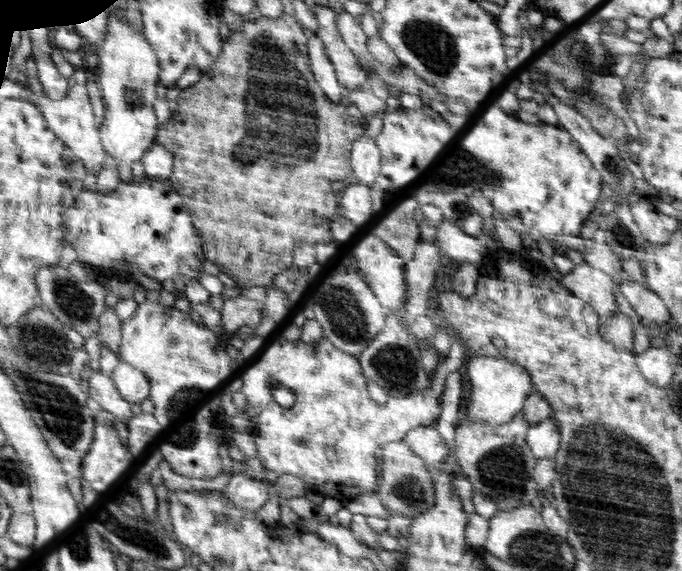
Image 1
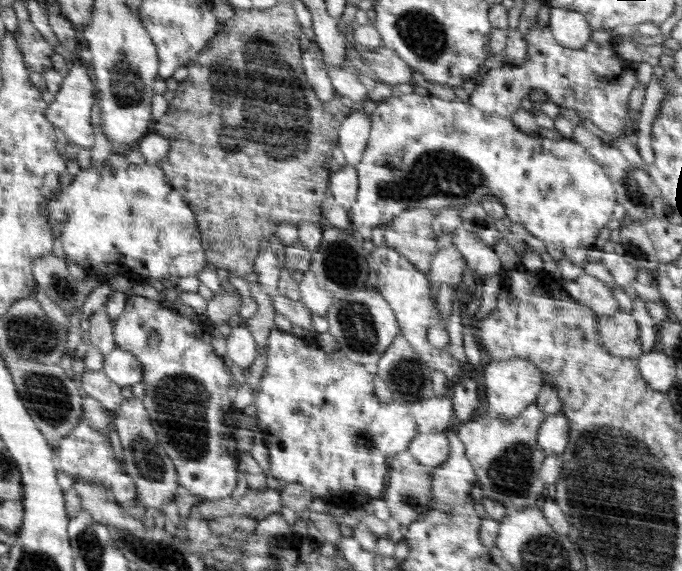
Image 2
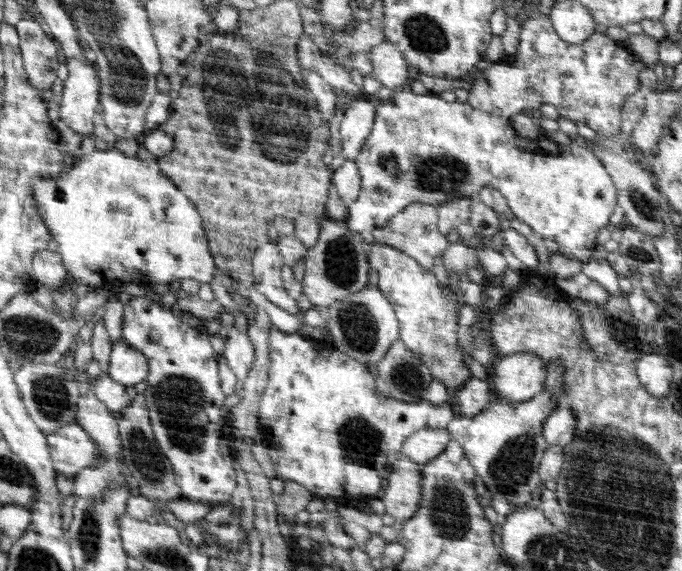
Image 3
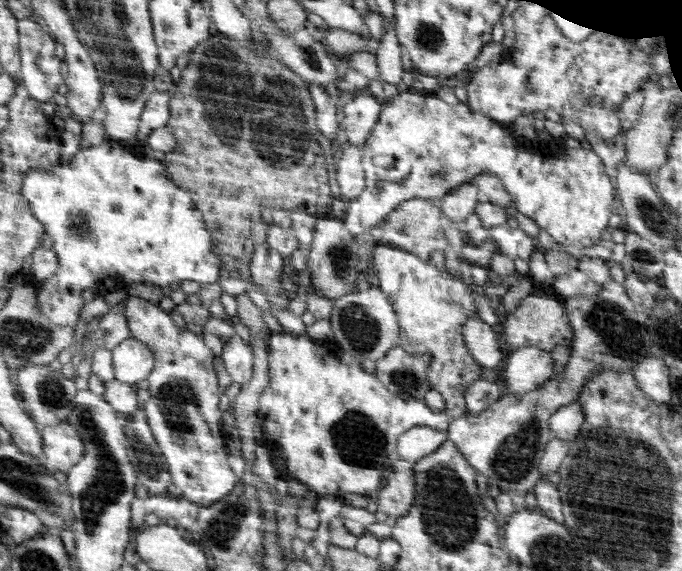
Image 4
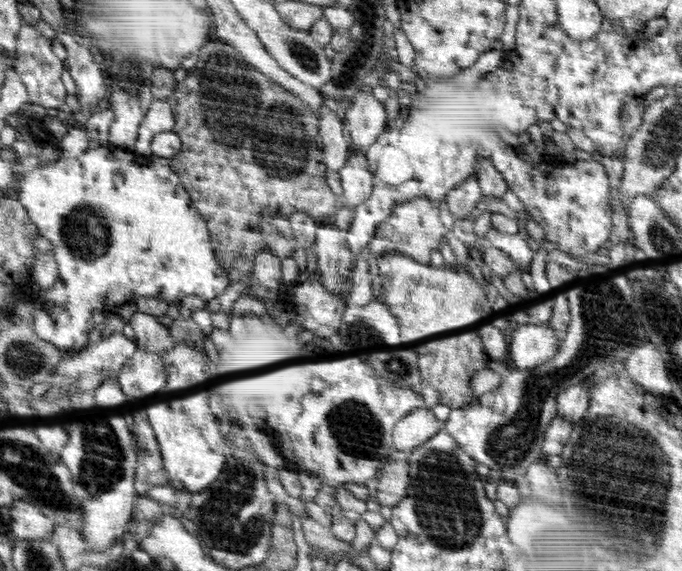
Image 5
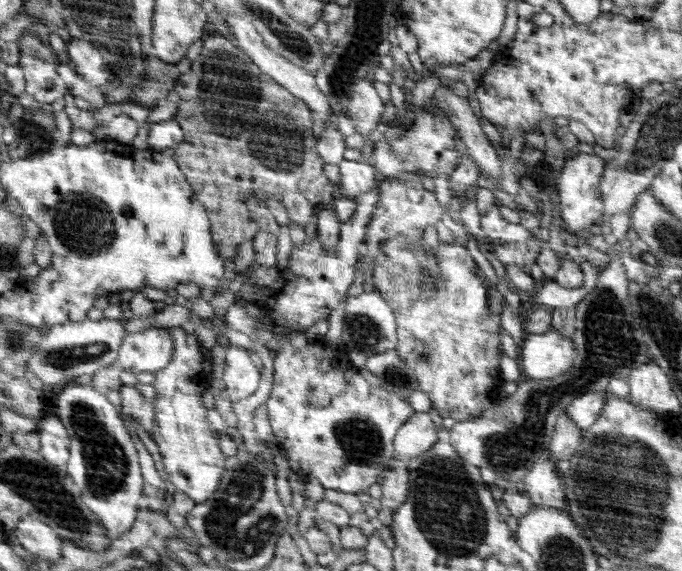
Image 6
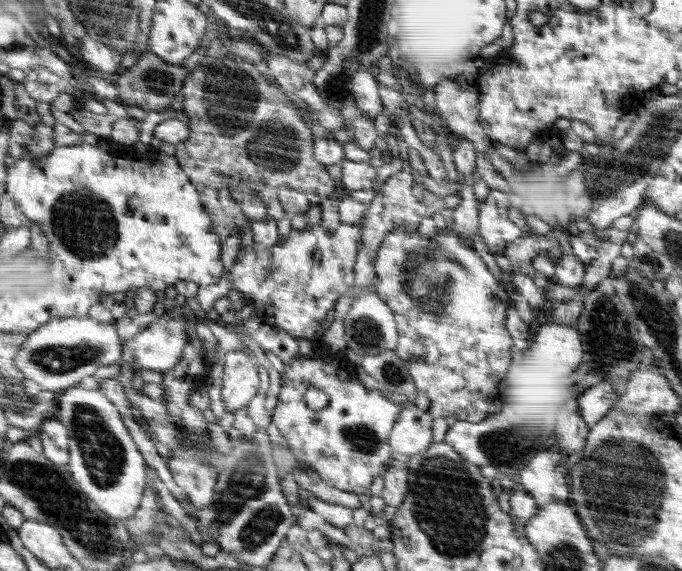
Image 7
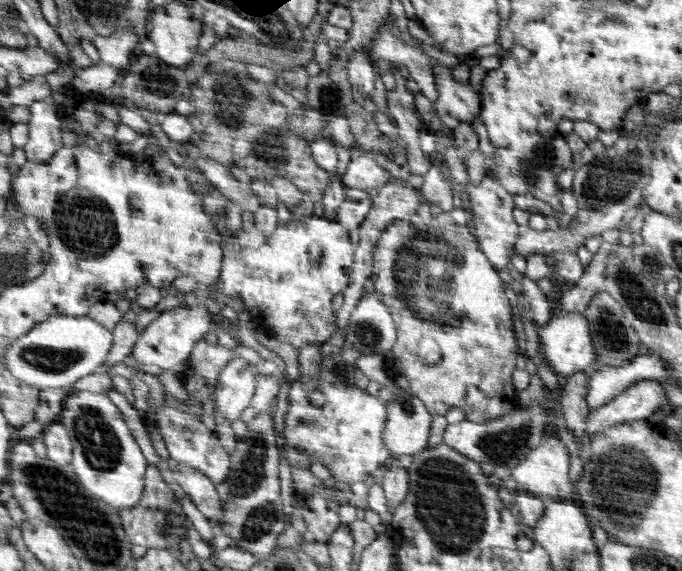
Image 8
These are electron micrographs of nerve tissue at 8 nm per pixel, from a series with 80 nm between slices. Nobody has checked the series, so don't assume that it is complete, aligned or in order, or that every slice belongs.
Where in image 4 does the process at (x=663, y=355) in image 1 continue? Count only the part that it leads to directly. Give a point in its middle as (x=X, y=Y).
(x=651, y=374)

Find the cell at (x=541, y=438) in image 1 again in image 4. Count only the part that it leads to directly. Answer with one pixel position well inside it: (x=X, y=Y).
(x=567, y=423)

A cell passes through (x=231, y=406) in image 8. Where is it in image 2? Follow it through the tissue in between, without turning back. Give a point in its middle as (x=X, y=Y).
(x=242, y=347)

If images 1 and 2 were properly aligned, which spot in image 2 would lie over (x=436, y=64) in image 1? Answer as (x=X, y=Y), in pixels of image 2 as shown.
(x=424, y=52)

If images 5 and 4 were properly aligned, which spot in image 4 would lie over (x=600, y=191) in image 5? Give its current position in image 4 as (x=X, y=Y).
(x=597, y=181)

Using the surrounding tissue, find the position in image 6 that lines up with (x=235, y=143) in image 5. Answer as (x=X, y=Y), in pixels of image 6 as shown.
(x=233, y=135)

